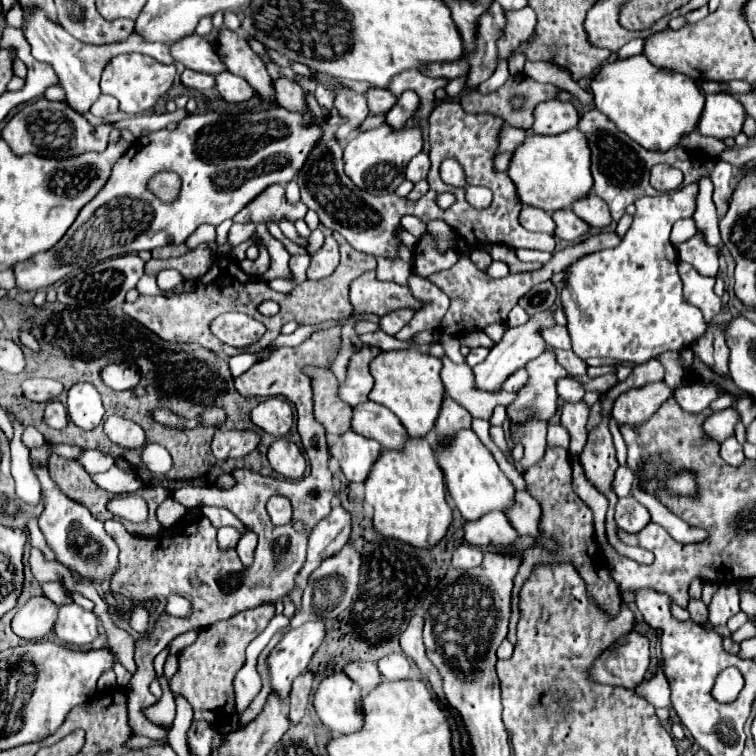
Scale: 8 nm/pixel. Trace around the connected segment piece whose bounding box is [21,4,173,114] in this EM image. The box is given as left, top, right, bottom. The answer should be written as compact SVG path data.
M37 4L23 8L23 26L21 26L25 40L31 44L31 52L37 60L47 62L53 66L53 70L57 72L61 86L67 92L67 102L73 110L85 114L91 110L91 106L97 102L101 90L99 90L99 78L101 78L101 70L105 68L105 64L109 62L111 56L123 54L125 48L127 52L139 52L139 54L147 54L153 60L161 62L161 64L173 64L171 56L169 56L169 46L165 44L147 44L143 40L139 40L139 36L131 36L127 42L119 42L119 44L109 44L109 46L91 46L91 44L83 44L77 38L73 38L67 30L63 30L61 24L51 22L51 18L47 16L47 12L43 8L39 8Z

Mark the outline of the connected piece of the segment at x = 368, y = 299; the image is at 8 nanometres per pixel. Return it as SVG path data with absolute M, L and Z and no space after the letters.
M375 270L365 272L363 276L351 282L351 304L355 308L353 314L371 312L377 316L385 316L399 308L419 312L425 306L421 300L413 296L413 292L407 286L377 280Z

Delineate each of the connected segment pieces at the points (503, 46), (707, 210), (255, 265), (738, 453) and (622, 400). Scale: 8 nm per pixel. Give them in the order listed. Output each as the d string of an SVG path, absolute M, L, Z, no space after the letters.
M527 6L517 12L507 12L507 28L503 38L499 40L499 56L509 60L515 48L519 48L535 30L535 12Z
M703 176L699 182L699 196L697 196L697 210L695 210L695 224L697 228L703 228L703 234L707 236L709 244L719 246L721 236L719 236L719 218L715 212L715 204L711 200L713 194L713 184L709 176Z
M259 244L259 256L256 260L245 259L240 262L241 269L249 275L260 277L270 266L270 257L264 245Z
M735 436L727 438L727 440L721 444L721 458L723 458L727 464L743 464L743 462L745 462L743 446L737 442Z
M653 382L643 388L629 390L621 394L613 404L613 418L617 426L641 426L645 424L657 408L673 396L673 388L665 382Z

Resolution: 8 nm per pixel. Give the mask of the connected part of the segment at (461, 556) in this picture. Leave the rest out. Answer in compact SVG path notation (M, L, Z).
M459 546L453 554L453 566L455 568L461 568L461 570L469 570L469 568L475 568L481 564L481 558L483 558L483 552L475 546Z

